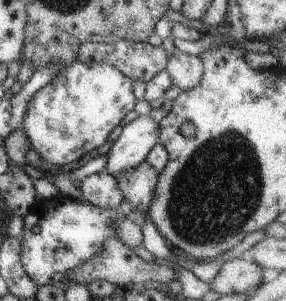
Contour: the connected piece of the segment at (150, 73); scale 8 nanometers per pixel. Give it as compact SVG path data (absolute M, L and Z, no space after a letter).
M120 39L110 44L88 41L82 44L77 54L78 60L107 62L128 78L144 82L164 71L170 57L161 46L130 39Z

